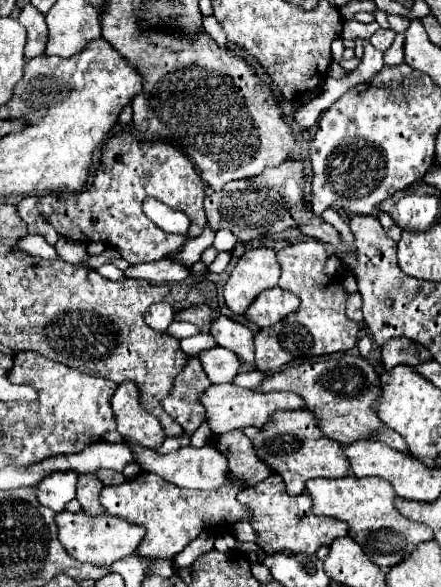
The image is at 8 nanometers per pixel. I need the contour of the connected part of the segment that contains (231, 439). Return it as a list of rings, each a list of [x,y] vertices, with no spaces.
[[[230,431],[226,435],[216,435],[210,441],[212,447],[218,447],[230,465],[230,475],[234,479],[258,483],[270,475],[270,469],[264,461],[258,459],[252,441],[242,431]]]

